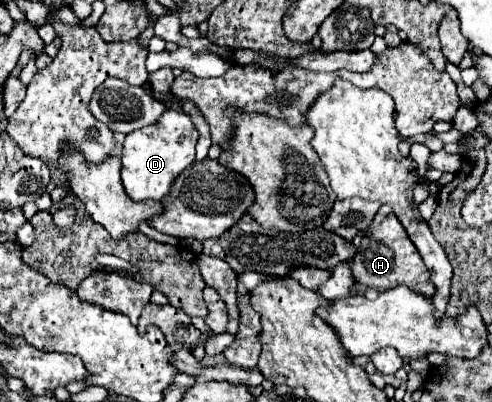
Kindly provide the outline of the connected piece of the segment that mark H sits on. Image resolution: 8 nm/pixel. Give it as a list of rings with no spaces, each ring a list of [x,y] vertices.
[[[390,213],[378,229],[374,229],[368,237],[362,239],[360,249],[358,249],[356,257],[352,259],[352,273],[354,273],[356,283],[378,289],[378,291],[386,291],[386,289],[394,289],[398,285],[406,285],[406,287],[410,287],[418,293],[430,295],[430,297],[436,293],[436,285],[430,281],[428,267],[424,265],[420,253],[416,251],[406,229],[394,217],[394,213]]]

